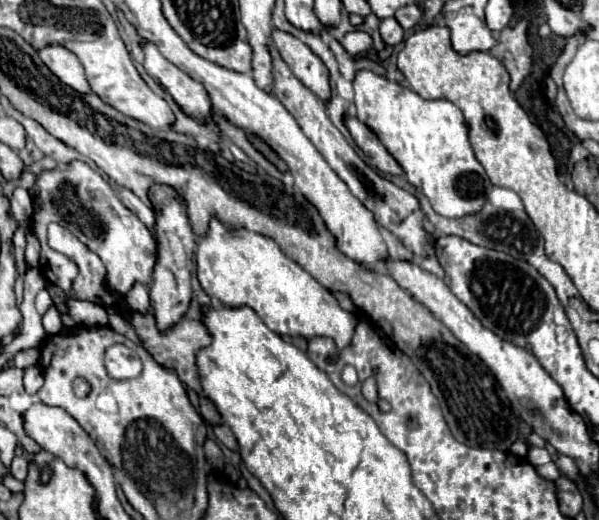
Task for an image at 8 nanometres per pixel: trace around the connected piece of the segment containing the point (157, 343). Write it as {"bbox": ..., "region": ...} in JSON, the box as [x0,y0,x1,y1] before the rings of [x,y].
{"bbox":[129,313,219,425],"region":[[[131,313],[129,323],[135,327],[137,337],[141,339],[143,349],[161,365],[167,369],[173,369],[177,373],[177,377],[183,381],[183,385],[191,387],[197,395],[199,395],[199,409],[201,415],[205,417],[205,421],[209,425],[219,423],[219,413],[215,411],[215,407],[201,395],[201,385],[199,385],[199,373],[195,369],[195,353],[207,345],[207,341],[211,341],[211,337],[207,337],[207,329],[203,329],[201,321],[189,321],[189,319],[181,319],[175,325],[171,325],[167,331],[159,331],[157,323],[155,323],[155,315],[153,313]]]}

